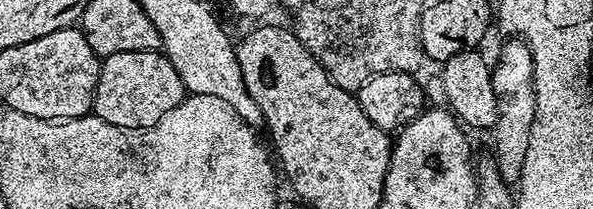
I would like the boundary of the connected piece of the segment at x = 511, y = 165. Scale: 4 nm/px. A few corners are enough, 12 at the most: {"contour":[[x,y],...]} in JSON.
{"contour":[[519,37],[490,64],[493,162],[519,182],[535,112],[535,66]]}

